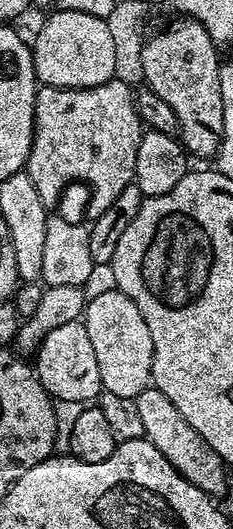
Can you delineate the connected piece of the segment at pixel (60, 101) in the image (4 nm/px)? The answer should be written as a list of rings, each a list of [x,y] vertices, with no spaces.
[[[113,77],[109,83],[82,89],[41,86],[36,93],[36,128],[32,133],[32,148],[28,154],[26,170],[44,206],[55,208],[55,203],[67,189],[68,183],[77,179],[80,183],[92,186],[87,218],[93,220],[102,217],[102,213],[110,209],[114,197],[118,197],[118,193],[122,193],[122,189],[126,189],[126,185],[130,185],[136,178],[136,158],[141,134],[142,124],[136,111],[133,88],[119,83],[119,78]]]

